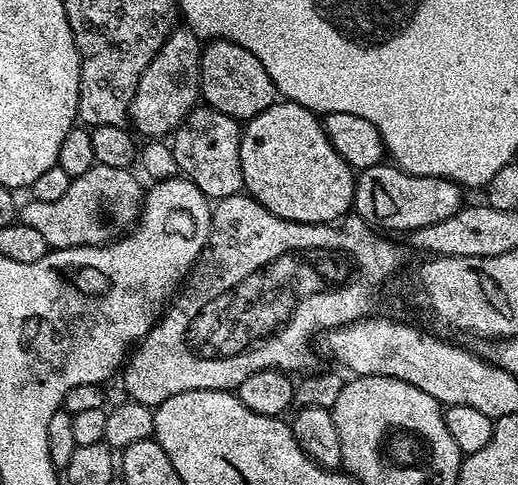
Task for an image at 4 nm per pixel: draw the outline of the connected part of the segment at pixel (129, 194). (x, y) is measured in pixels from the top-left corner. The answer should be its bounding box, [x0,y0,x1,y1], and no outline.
[19,165,143,249]

